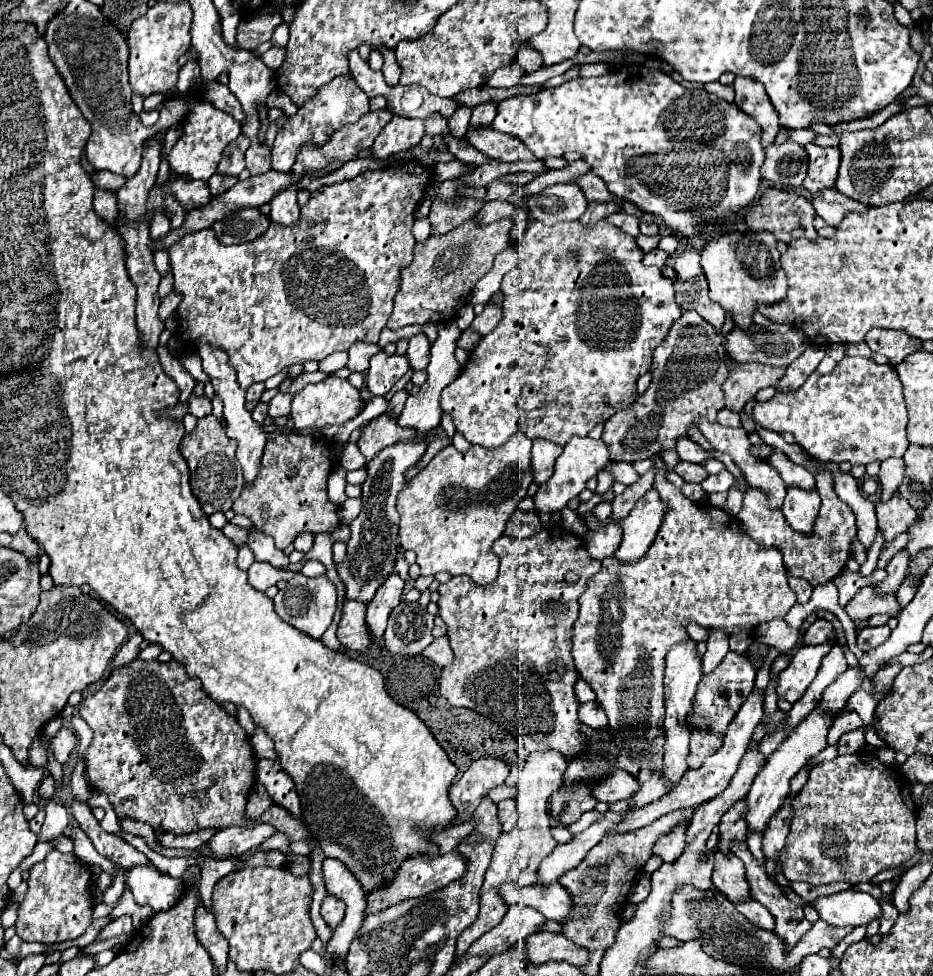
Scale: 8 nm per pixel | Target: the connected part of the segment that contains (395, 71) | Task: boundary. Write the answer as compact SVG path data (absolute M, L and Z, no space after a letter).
M382 49L382 55L384 63L382 66L382 73L384 73L384 79L390 83L390 85L396 85L399 83L401 68L396 61L395 51L392 49Z

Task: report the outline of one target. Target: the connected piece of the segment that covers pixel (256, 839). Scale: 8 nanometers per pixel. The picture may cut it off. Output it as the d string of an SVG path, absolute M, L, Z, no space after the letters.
M264 823L258 825L258 827L250 827L250 829L246 829L246 827L226 827L226 829L216 831L206 841L206 845L216 859L236 857L236 855L244 855L252 847L260 845L264 839L268 839L274 833L276 833L276 829L272 829L272 825L264 825Z

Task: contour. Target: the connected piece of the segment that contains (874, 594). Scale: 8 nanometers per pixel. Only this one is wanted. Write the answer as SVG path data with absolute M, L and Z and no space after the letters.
M866 585L850 599L850 603L844 609L850 615L850 619L860 627L860 623L868 621L876 613L886 613L890 617L898 617L904 607L900 607L896 593L880 595L876 585Z

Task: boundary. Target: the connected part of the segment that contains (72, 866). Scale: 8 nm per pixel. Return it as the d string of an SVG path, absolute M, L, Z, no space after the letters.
M50 851L44 861L30 869L28 893L18 907L18 937L38 943L62 943L80 937L92 923L92 903L86 897L92 887L92 873L76 855Z

